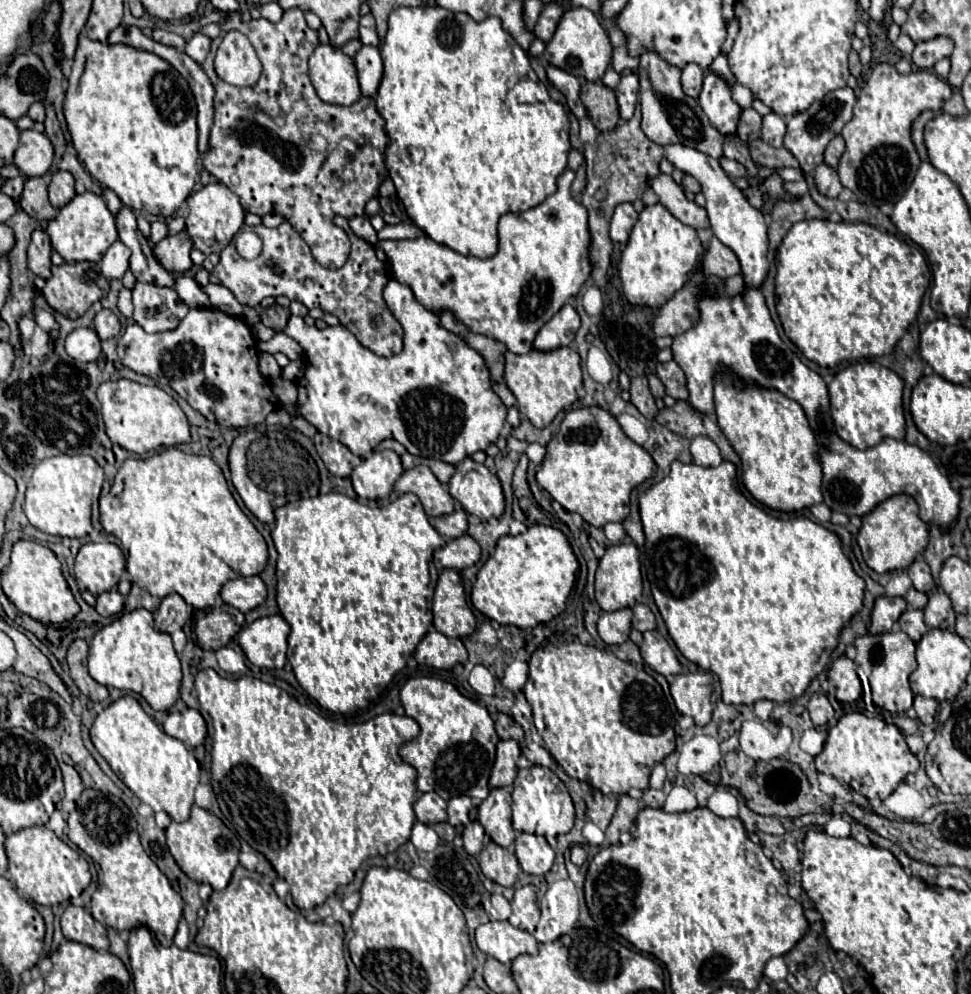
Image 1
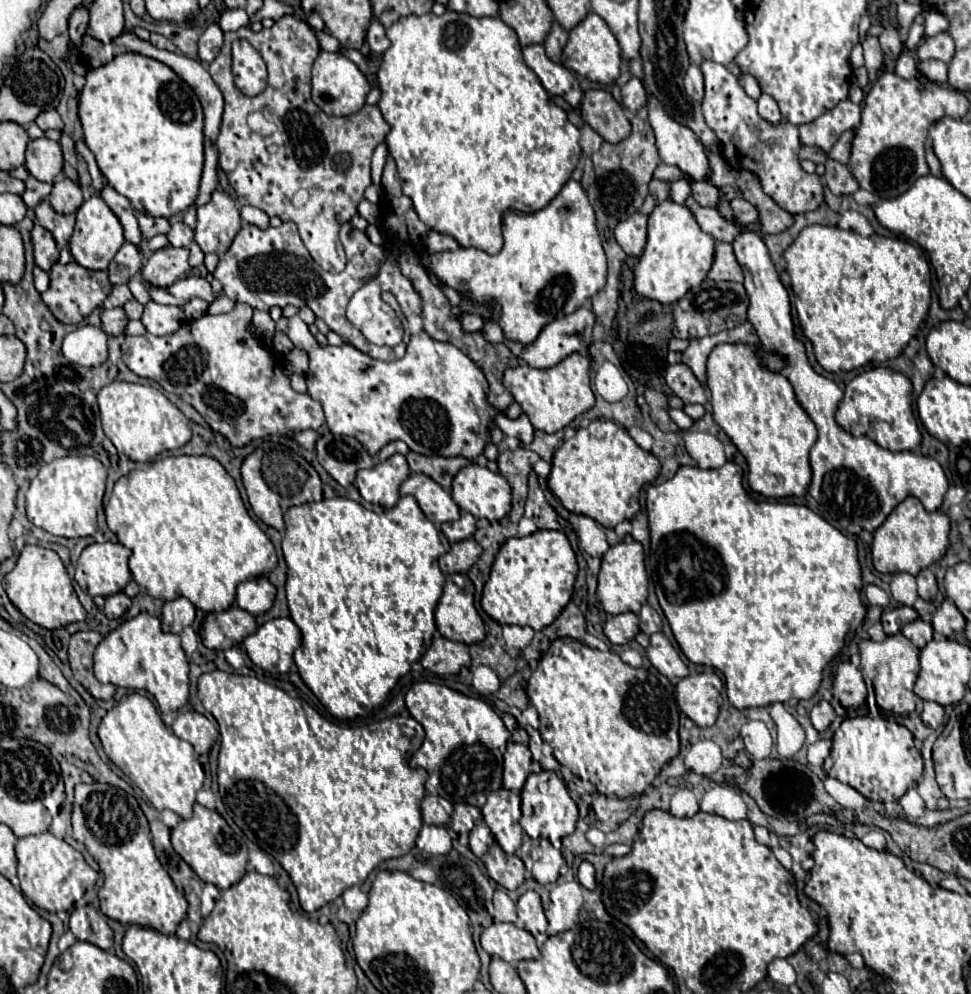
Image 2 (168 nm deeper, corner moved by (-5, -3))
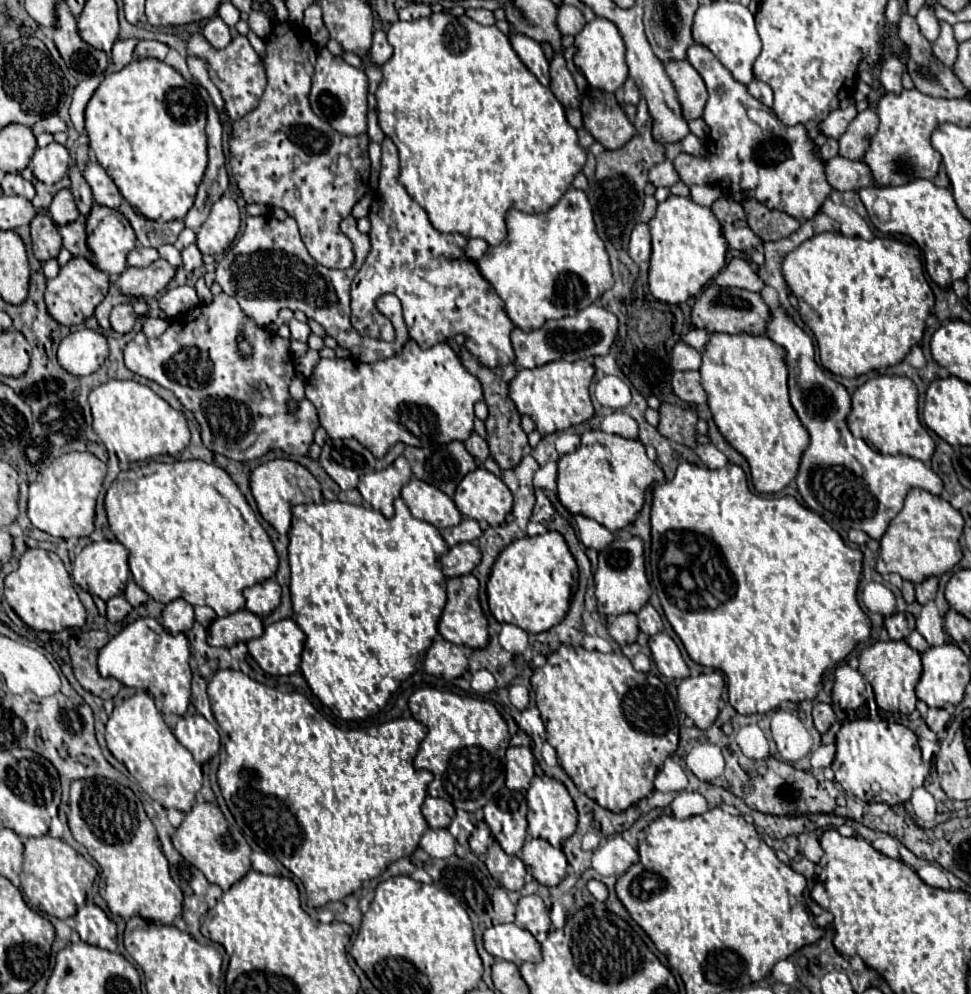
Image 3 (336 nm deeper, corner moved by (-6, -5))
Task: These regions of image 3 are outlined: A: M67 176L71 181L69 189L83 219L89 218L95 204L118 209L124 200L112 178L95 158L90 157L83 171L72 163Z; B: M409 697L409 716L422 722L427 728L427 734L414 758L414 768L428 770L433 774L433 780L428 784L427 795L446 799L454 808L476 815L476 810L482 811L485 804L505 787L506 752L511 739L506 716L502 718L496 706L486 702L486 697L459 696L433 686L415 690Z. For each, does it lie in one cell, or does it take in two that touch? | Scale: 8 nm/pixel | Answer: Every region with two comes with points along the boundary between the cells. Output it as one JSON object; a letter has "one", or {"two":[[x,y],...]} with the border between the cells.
{"A":{"two":[[82,171],[81,174],[89,185],[92,199],[95,203]]},"B":"one"}

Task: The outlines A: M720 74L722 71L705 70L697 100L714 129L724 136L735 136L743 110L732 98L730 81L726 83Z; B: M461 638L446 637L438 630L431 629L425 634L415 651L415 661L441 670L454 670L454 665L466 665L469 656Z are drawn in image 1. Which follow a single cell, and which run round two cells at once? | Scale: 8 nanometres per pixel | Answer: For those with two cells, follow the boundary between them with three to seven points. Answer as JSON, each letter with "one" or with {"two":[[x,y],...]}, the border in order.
{"A":"one","B":"one"}

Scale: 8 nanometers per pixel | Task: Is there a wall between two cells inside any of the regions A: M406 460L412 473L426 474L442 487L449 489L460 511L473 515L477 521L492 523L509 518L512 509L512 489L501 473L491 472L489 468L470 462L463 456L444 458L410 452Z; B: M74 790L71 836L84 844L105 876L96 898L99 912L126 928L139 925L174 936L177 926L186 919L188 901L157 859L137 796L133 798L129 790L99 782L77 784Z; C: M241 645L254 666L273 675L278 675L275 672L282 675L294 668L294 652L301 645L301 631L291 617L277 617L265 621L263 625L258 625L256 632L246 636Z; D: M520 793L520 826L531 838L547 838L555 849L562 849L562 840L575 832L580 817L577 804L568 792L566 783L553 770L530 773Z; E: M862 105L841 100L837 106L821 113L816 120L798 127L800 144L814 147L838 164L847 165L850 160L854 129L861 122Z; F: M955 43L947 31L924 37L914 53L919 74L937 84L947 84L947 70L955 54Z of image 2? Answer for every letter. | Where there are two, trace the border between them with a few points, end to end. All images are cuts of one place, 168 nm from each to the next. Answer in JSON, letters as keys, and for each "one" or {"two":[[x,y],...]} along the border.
{"A":{"two":[[470,463],[465,465],[452,478],[450,490]]},"B":"one","C":"one","D":"one","E":{"two":[[853,129],[846,130],[832,144],[827,152],[828,154]]},"F":{"two":[[917,61],[933,58],[940,59],[947,65]]}}

